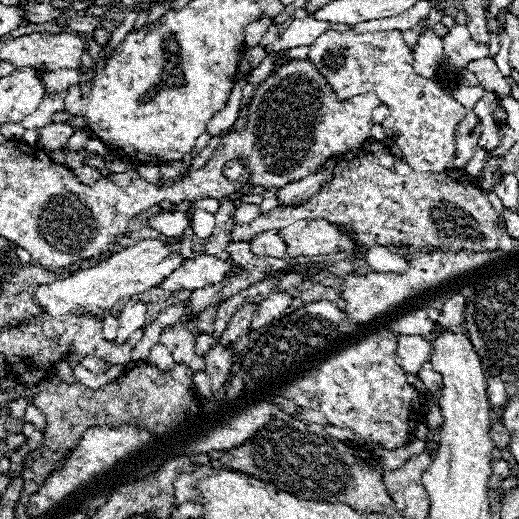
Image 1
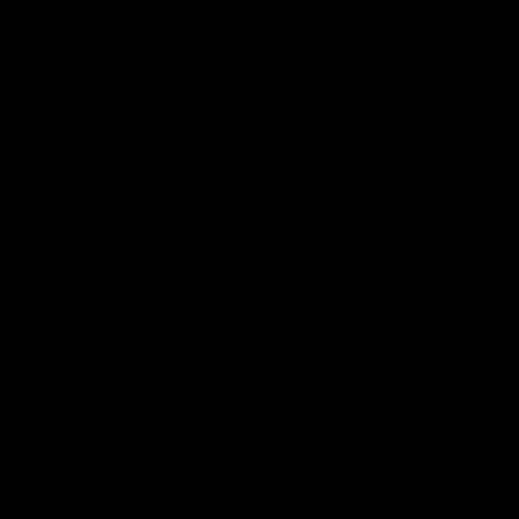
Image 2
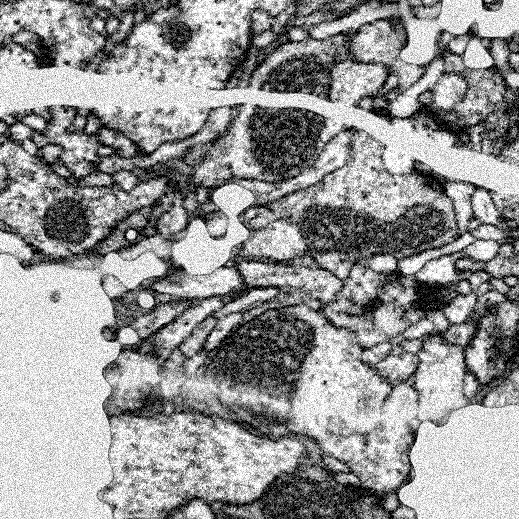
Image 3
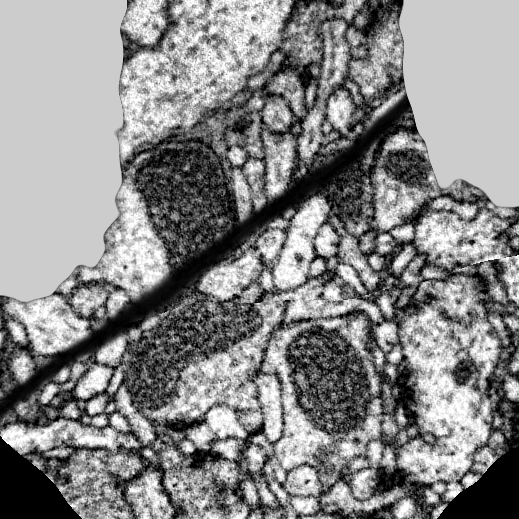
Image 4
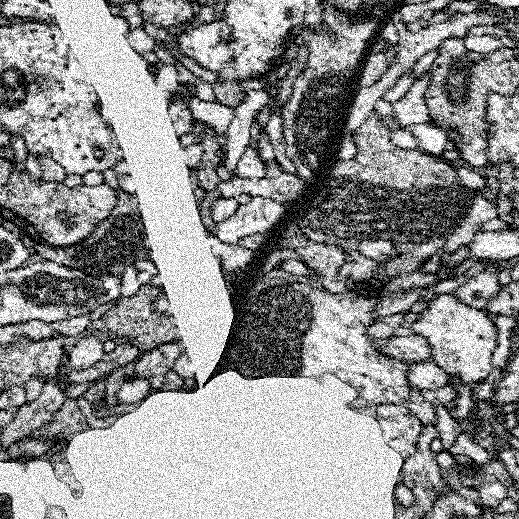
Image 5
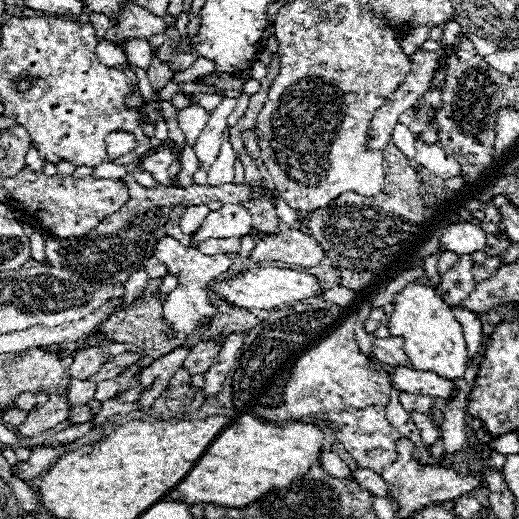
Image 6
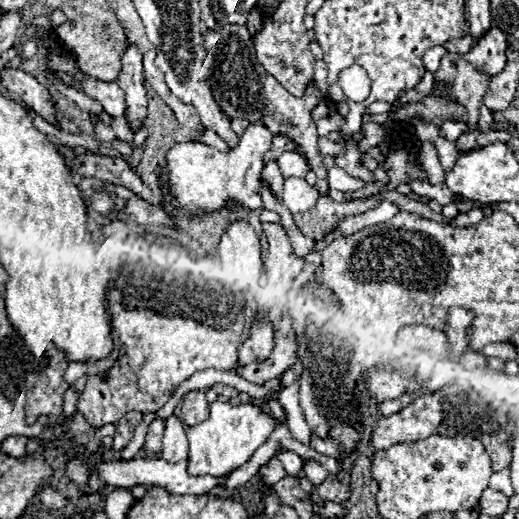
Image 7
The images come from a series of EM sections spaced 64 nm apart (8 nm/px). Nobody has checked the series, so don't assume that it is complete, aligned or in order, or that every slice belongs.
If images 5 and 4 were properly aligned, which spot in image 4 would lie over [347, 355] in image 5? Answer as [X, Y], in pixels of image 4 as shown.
[124, 260]

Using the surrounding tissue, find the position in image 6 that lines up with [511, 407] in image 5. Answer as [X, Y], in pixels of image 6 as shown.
[487, 414]

